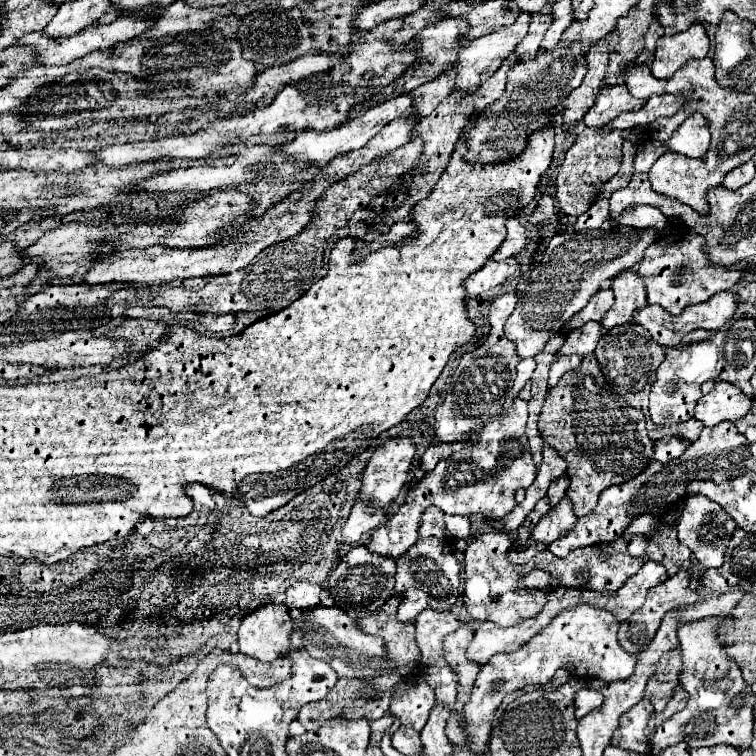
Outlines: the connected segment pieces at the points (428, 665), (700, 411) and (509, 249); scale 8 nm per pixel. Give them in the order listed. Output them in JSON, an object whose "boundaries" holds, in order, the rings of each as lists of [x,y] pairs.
{"boundaries":[[[[423,610],[417,618],[415,618],[415,626],[417,626],[417,644],[421,648],[421,676],[425,678],[425,682],[435,690],[437,702],[443,702],[449,706],[449,710],[455,704],[455,696],[457,696],[457,678],[455,672],[449,668],[449,664],[443,658],[443,640],[447,634],[455,632],[459,628],[459,620],[455,618],[455,614],[451,612],[437,612],[437,610]]],[[[717,382],[709,394],[705,394],[697,408],[695,418],[701,420],[707,428],[717,426],[719,422],[735,422],[743,418],[751,408],[751,398],[747,398],[737,386],[727,382]]],[[[509,218],[509,220],[505,222],[505,228],[507,228],[507,238],[503,240],[501,248],[491,256],[493,260],[505,260],[505,258],[509,258],[509,256],[515,256],[515,254],[519,254],[519,252],[525,248],[525,244],[527,244],[527,230],[519,224],[517,218]]]]}

